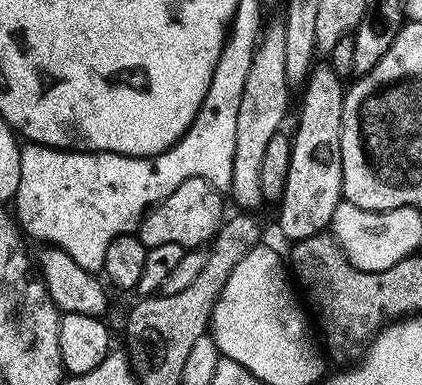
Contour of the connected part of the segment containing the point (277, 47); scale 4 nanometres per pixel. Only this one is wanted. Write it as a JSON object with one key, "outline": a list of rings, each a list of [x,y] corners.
{"outline":[[[267,24],[254,49],[252,67],[248,67],[248,79],[244,79],[244,95],[240,95],[240,112],[236,114],[236,155],[232,161],[232,183],[228,190],[234,196],[237,208],[242,211],[258,211],[264,205],[262,196],[262,168],[264,151],[268,143],[283,128],[286,112],[290,109],[292,86],[284,75],[285,24]]]}

